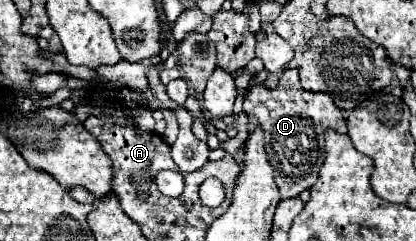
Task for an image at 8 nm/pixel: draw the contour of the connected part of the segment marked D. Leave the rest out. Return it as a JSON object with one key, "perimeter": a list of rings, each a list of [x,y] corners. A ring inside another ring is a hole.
{"perimeter":[[[287,69],[275,90],[267,90],[263,84],[247,90],[243,100],[243,112],[247,114],[247,132],[255,132],[259,126],[265,134],[265,152],[269,164],[273,164],[277,176],[275,184],[283,200],[299,196],[303,190],[309,190],[317,172],[325,160],[323,136],[327,128],[333,128],[339,134],[347,134],[347,124],[341,116],[341,110],[335,106],[333,98],[323,92],[307,92],[301,87],[297,69]]]}

